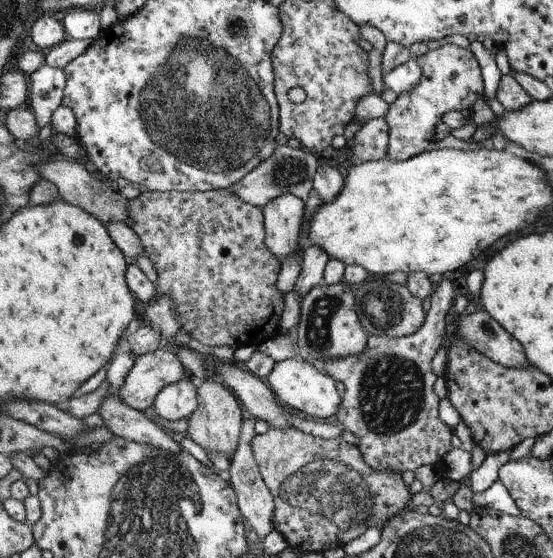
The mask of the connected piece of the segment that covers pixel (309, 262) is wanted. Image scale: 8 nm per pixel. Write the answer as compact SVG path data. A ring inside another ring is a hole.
M310 244L302 254L301 272L298 276L295 289L303 295L315 285L324 283L323 271L328 263L329 255L319 245Z

